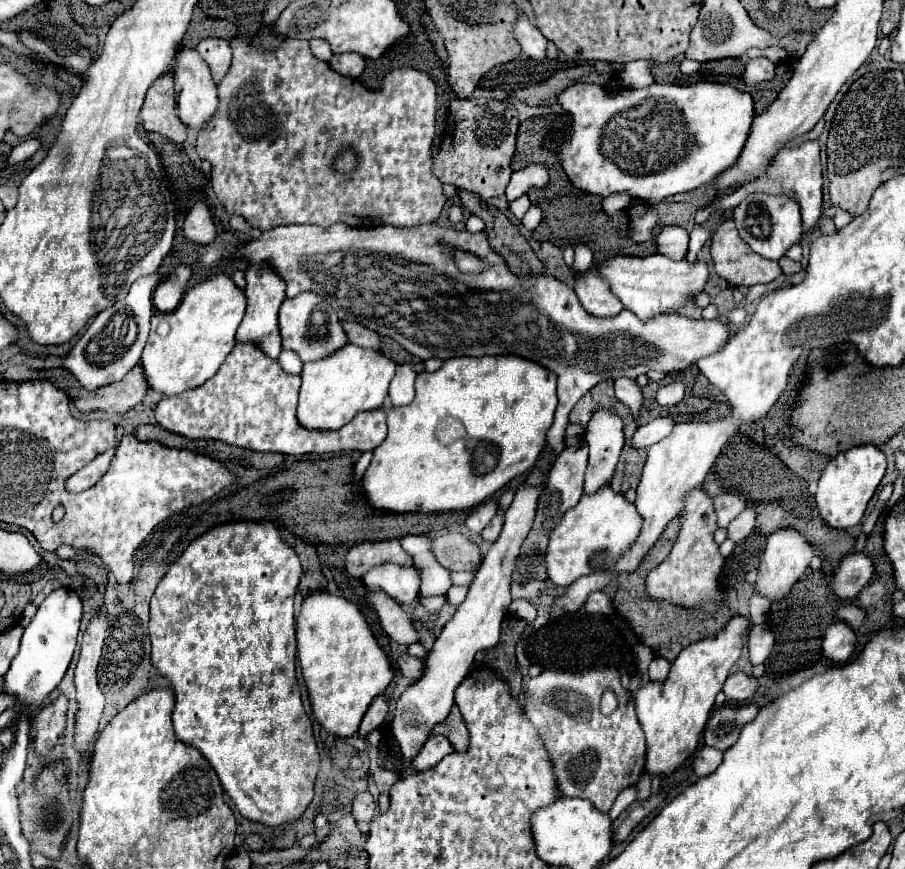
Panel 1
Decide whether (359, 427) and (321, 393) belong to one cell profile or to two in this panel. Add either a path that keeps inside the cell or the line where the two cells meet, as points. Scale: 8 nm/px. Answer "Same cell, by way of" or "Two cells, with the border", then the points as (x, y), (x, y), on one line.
Two cells, with the border (300, 375), (302, 383), (299, 389), (296, 418), (298, 419), (298, 424), (308, 430), (340, 430), (342, 426), (351, 422), (356, 414), (382, 408)

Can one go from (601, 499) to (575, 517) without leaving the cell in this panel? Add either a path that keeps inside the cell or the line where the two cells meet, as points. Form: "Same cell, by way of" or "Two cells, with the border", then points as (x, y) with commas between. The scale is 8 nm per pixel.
Same cell, by way of (587, 505)

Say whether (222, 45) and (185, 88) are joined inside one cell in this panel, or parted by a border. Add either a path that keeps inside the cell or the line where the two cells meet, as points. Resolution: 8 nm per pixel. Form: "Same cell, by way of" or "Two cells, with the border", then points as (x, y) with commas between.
Two cells, with the border (196, 49), (198, 54), (204, 59), (204, 62), (210, 67), (212, 80), (217, 85)

